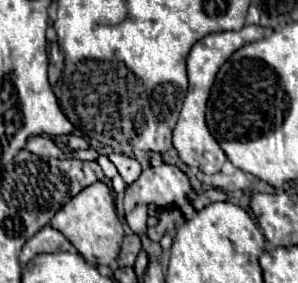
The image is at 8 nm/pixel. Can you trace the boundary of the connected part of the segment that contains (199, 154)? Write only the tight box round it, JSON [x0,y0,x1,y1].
[174,26,264,174]

